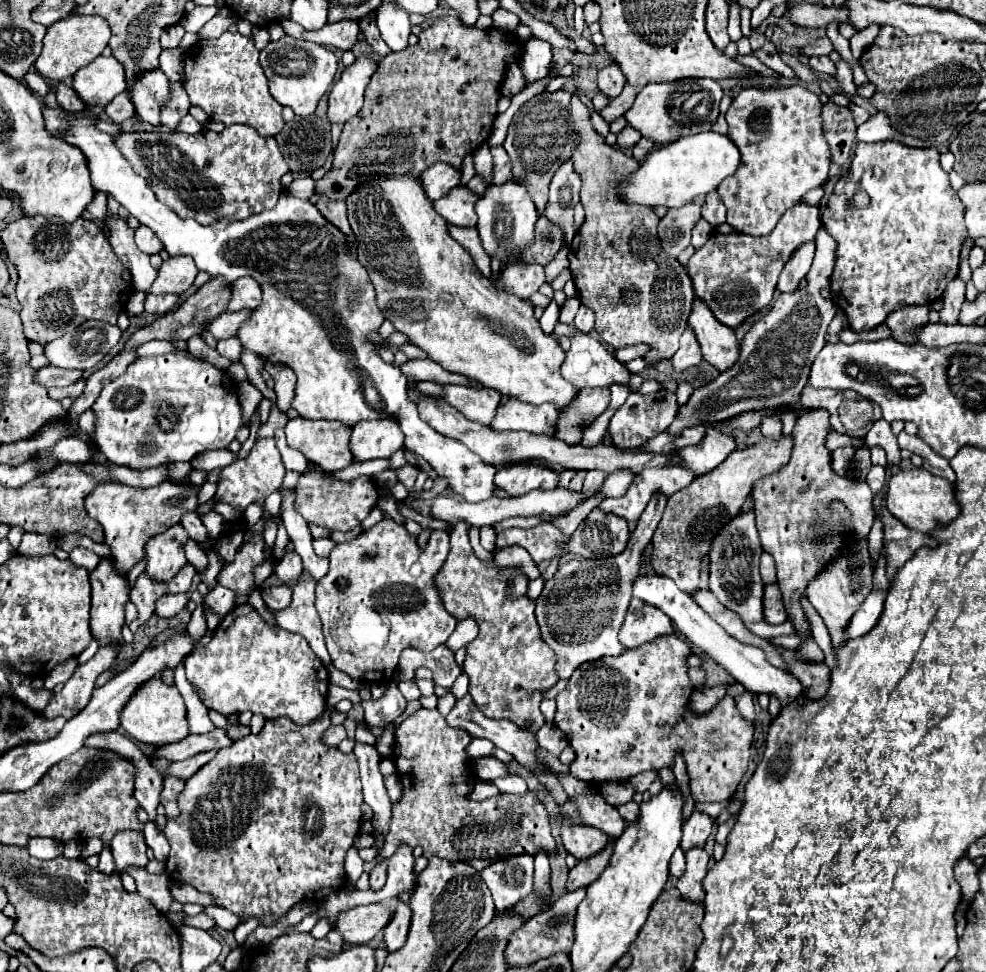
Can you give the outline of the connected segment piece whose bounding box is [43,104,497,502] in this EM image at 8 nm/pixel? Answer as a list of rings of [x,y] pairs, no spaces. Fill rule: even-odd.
[[[45,104],[43,116],[45,126],[51,134],[55,134],[57,130],[67,130],[67,142],[77,146],[85,154],[93,188],[111,194],[129,214],[133,214],[141,224],[149,226],[161,240],[169,256],[191,256],[197,268],[201,272],[207,272],[211,278],[222,276],[228,282],[232,282],[244,276],[251,276],[259,280],[263,300],[259,308],[251,310],[249,318],[243,320],[243,324],[237,328],[237,338],[241,340],[243,348],[255,352],[259,358],[267,362],[281,362],[295,372],[297,388],[291,406],[299,412],[299,416],[309,420],[337,420],[345,426],[355,426],[359,420],[377,418],[377,412],[383,412],[381,416],[395,416],[405,434],[405,448],[423,456],[431,464],[431,468],[447,480],[453,492],[461,494],[467,502],[487,500],[493,494],[493,476],[497,468],[491,464],[483,464],[483,460],[479,460],[475,452],[467,452],[467,448],[463,448],[459,440],[447,440],[447,436],[435,432],[427,422],[423,422],[417,414],[415,404],[407,400],[407,378],[401,374],[397,366],[385,364],[379,356],[381,346],[369,340],[369,334],[379,332],[385,316],[383,312],[379,312],[379,306],[375,306],[375,290],[367,276],[367,268],[359,264],[355,238],[343,236],[343,232],[339,232],[339,228],[335,228],[335,224],[331,224],[323,214],[319,214],[319,210],[309,200],[303,200],[289,192],[281,194],[273,210],[249,216],[247,220],[219,220],[211,226],[201,226],[191,218],[183,220],[155,198],[151,188],[147,188],[147,180],[137,176],[131,170],[129,162],[123,160],[123,156],[113,144],[113,136],[99,132],[93,120],[77,118],[69,124],[61,112],[51,110]]]

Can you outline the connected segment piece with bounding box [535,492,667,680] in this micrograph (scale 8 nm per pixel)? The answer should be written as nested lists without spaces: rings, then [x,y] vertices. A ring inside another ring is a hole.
[[[657,492],[651,496],[643,516],[639,518],[627,548],[619,556],[605,560],[583,560],[573,558],[559,566],[557,574],[545,582],[541,596],[537,598],[537,624],[543,642],[555,652],[557,664],[555,672],[561,680],[567,680],[577,666],[603,656],[617,656],[625,652],[617,634],[625,620],[625,612],[631,600],[631,584],[639,574],[641,552],[649,544],[667,504],[667,496]]]

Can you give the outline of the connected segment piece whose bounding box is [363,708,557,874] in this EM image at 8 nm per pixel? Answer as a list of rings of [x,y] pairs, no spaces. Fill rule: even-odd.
[[[437,708],[417,710],[397,726],[393,758],[397,776],[401,776],[403,796],[399,802],[393,802],[385,850],[364,864],[364,872],[370,874],[379,860],[391,858],[395,848],[401,848],[403,844],[409,848],[421,846],[425,858],[439,856],[459,860],[471,864],[475,870],[483,870],[497,860],[517,854],[535,856],[539,848],[543,848],[549,858],[557,856],[549,812],[535,792],[497,794],[483,802],[469,798],[477,782],[473,764],[467,756],[471,740],[469,732],[451,728]]]

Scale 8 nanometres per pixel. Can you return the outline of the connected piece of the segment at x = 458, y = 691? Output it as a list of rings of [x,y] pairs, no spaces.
[[[463,672],[463,674],[455,680],[455,684],[451,686],[451,692],[455,694],[455,698],[461,698],[463,694],[467,694],[467,686],[469,686],[469,676]]]

